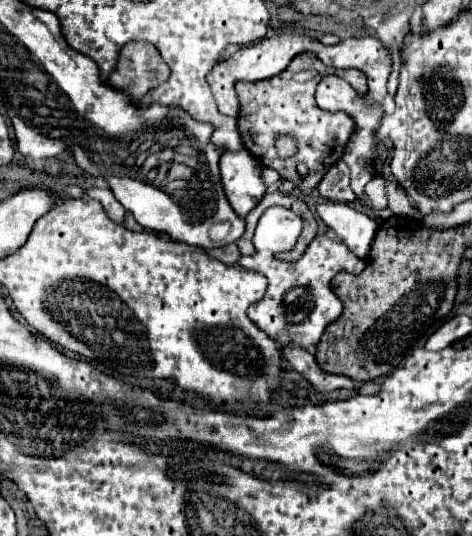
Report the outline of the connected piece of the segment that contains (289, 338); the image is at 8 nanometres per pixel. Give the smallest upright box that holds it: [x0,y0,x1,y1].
[240,235,366,349]

